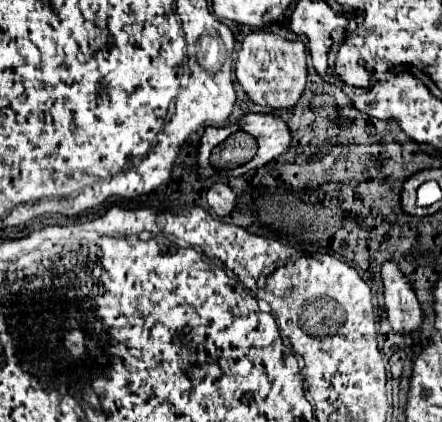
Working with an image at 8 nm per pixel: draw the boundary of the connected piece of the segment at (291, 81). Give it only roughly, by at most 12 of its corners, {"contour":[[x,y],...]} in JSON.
{"contour":[[252,31],[236,79],[254,103],[288,109],[306,87],[302,41]]}

